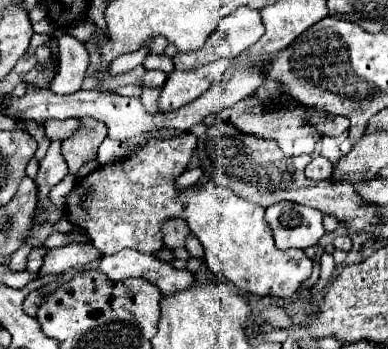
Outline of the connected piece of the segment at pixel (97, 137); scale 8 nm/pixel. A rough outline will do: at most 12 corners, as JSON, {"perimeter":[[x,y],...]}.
{"perimeter":[[80,118],[80,130],[62,140],[62,156],[72,174],[96,158],[108,128]]}

